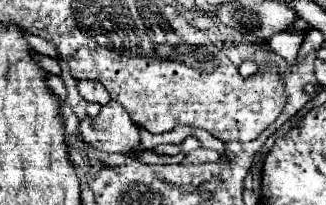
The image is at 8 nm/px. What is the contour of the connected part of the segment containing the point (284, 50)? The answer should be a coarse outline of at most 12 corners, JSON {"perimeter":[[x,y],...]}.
{"perimeter":[[276,33],[268,39],[270,49],[288,63],[292,75],[302,35]]}

